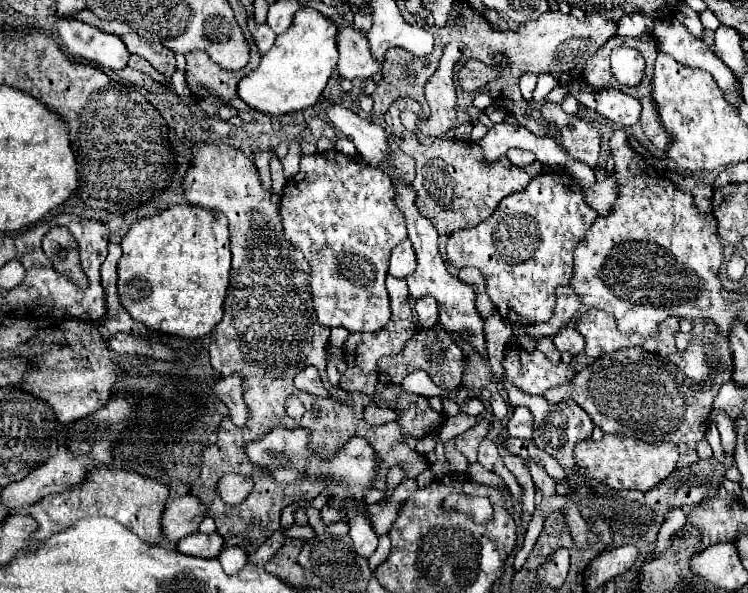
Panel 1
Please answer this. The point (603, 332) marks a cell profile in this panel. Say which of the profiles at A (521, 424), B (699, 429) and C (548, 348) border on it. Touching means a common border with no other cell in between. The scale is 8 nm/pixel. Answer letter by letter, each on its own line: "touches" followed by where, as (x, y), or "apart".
A: apart
B: touches (605, 353)
C: apart

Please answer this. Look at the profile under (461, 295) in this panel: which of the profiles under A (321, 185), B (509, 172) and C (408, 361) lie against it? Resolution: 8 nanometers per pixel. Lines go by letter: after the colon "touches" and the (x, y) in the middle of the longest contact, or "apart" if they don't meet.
A: touches (400, 208)
B: touches (421, 213)
C: touches (446, 330)

